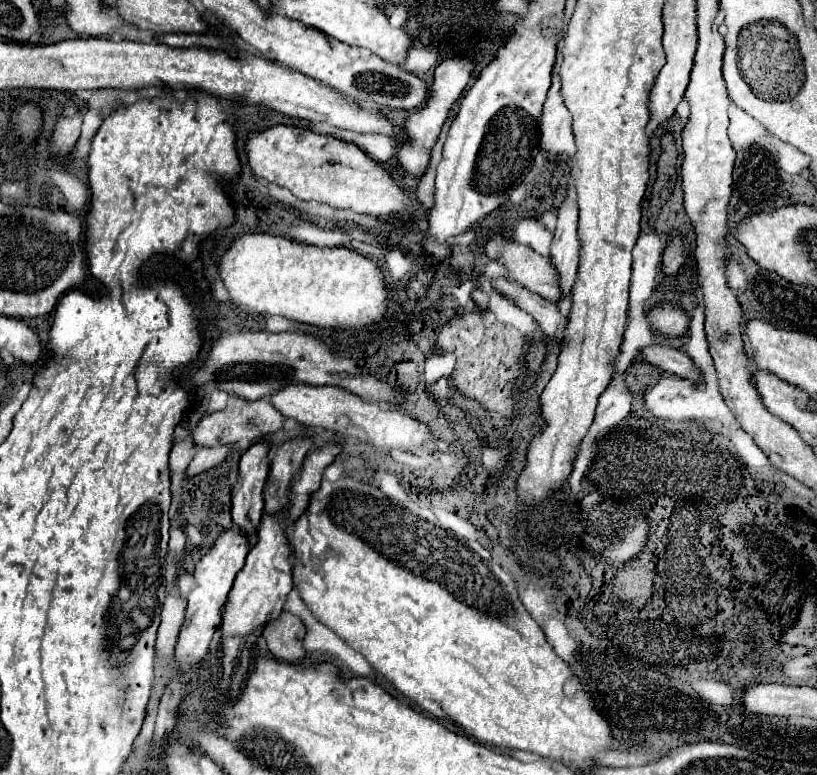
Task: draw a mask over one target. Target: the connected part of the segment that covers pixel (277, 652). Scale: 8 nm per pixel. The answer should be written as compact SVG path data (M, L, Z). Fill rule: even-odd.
M283 610L277 620L263 628L263 638L267 640L269 652L285 662L299 662L305 658L303 648L305 624L299 616Z

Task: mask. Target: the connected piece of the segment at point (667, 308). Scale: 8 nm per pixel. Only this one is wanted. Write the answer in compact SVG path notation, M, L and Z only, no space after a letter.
M661 304L647 314L647 322L651 330L659 330L669 338L681 338L687 332L689 314L677 306Z

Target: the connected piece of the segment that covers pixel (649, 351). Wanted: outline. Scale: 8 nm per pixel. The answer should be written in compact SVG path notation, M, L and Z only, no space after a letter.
M647 346L641 350L641 358L659 366L661 370L667 370L671 374L677 374L681 378L693 380L693 382L701 382L703 374L701 370L695 366L695 362L691 362L691 358L677 350L677 348L667 348L667 346Z

